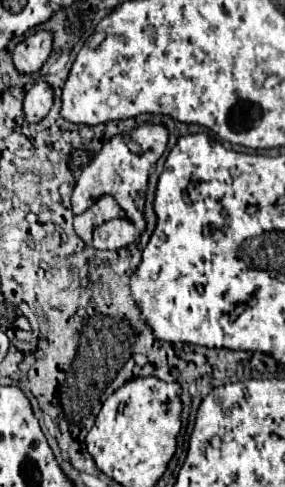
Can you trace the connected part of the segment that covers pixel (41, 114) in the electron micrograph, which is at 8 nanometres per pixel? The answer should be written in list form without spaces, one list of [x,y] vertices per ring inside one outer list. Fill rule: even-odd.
[[[36,83],[24,97],[24,117],[28,123],[42,121],[52,107],[52,87],[48,83]]]

